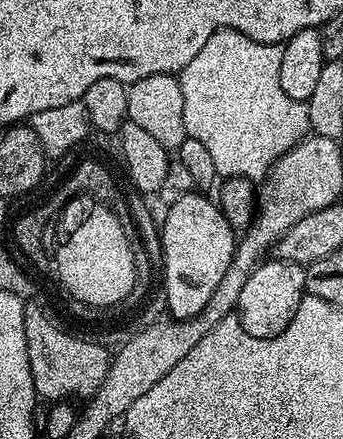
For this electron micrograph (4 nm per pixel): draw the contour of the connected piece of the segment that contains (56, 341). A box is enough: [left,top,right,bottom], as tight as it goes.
[24,306,112,403]

